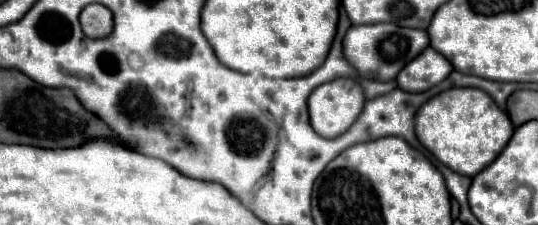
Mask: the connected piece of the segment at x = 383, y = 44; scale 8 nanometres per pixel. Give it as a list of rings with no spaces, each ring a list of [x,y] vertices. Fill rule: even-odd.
[[[369,24],[369,26],[351,26],[347,32],[347,44],[343,40],[347,60],[357,68],[361,76],[373,76],[375,80],[393,80],[399,70],[409,64],[421,50],[429,46],[429,34],[425,30],[401,28],[393,24]]]

